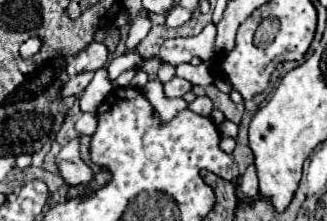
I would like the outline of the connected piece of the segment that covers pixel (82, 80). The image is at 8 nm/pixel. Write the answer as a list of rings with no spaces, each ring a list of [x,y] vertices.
[[[87,71],[87,73],[79,73],[75,75],[73,79],[69,79],[65,85],[63,85],[63,97],[69,97],[69,95],[81,95],[85,91],[85,87],[89,85],[89,81],[93,79],[93,71]]]

